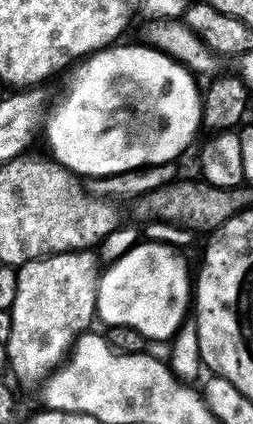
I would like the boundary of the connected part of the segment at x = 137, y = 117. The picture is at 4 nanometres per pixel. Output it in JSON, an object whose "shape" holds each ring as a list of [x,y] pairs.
{"shape":[[[114,44],[108,50],[99,50],[72,71],[74,74],[69,82],[69,91],[66,92],[65,99],[54,108],[53,115],[45,126],[45,138],[53,153],[50,154],[52,161],[82,180],[115,178],[118,174],[132,174],[135,170],[165,168],[203,130],[203,90],[202,87],[197,87],[198,79],[193,71],[152,45],[125,45]]]}

